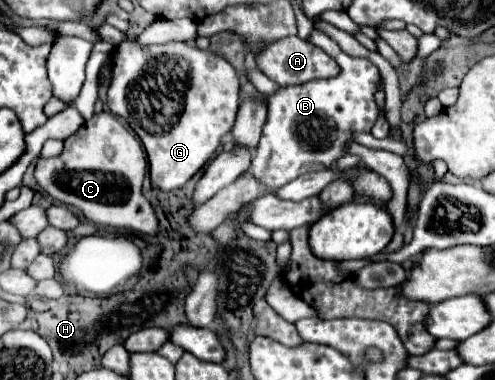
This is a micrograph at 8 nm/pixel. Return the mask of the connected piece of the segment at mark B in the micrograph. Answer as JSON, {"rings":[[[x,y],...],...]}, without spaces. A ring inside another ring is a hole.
{"rings":[[[314,27],[308,42],[324,48],[342,68],[340,76],[330,80],[314,80],[302,86],[284,86],[270,96],[268,120],[262,130],[260,144],[252,156],[252,176],[274,194],[300,174],[326,170],[334,160],[344,156],[344,144],[352,140],[352,132],[370,132],[378,108],[374,90],[380,78],[378,68],[366,58],[352,58],[340,50],[329,36]]]}

